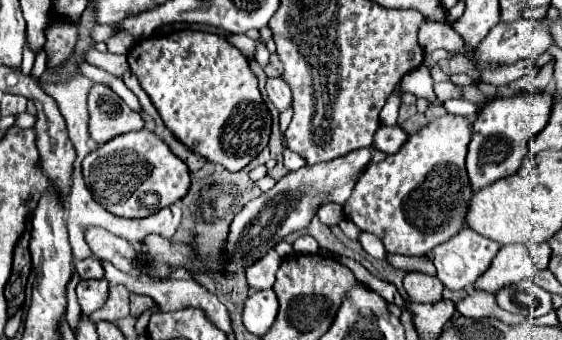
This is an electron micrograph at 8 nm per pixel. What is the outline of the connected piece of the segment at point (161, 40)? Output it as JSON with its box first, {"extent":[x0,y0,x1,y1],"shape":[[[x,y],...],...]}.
{"extent":[128,31,272,173],"shape":[[[174,31],[142,39],[128,51],[128,63],[140,81],[140,87],[152,99],[164,125],[182,141],[190,151],[206,157],[212,163],[236,173],[256,159],[268,145],[272,117],[258,91],[258,79],[252,73],[246,57],[226,39],[204,31]]]}

